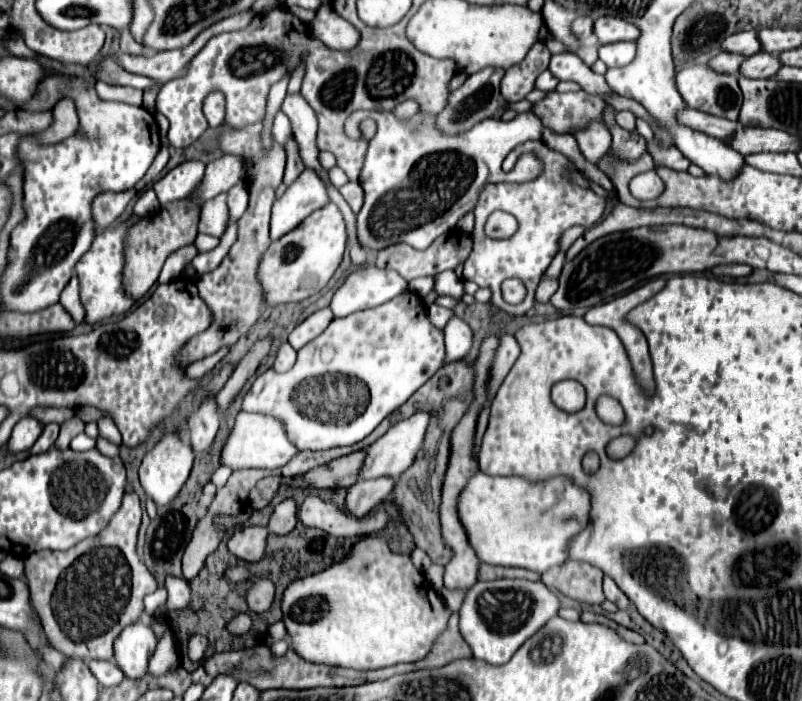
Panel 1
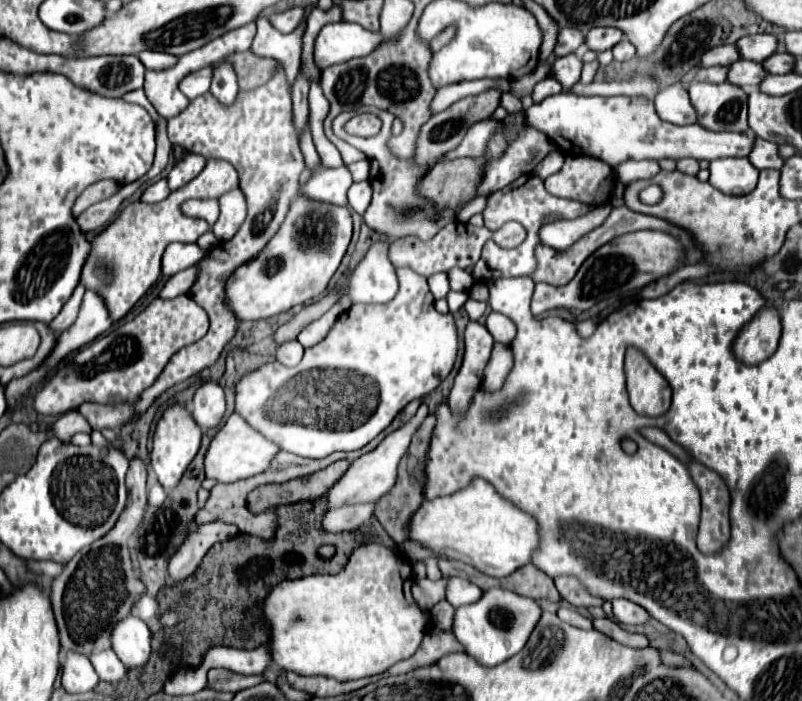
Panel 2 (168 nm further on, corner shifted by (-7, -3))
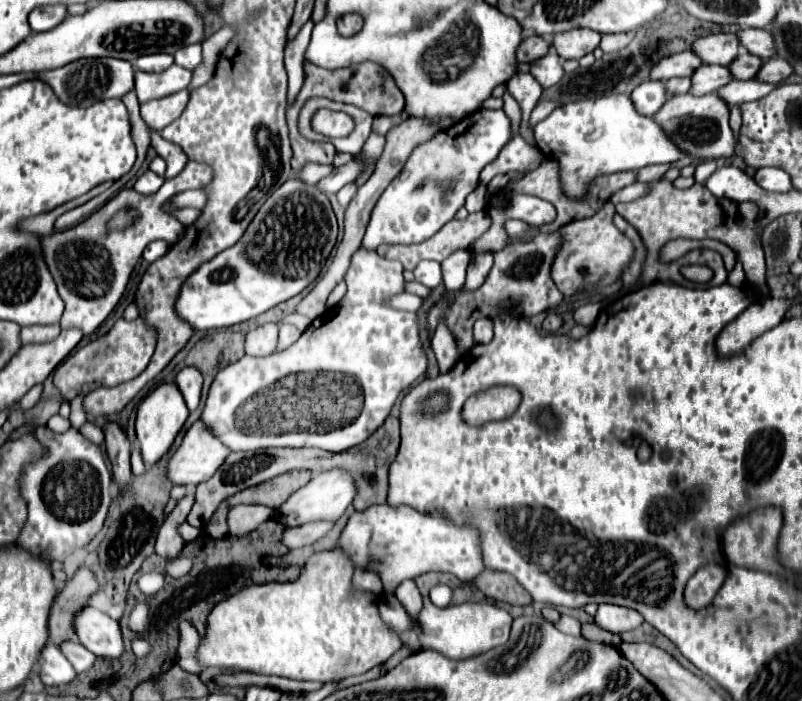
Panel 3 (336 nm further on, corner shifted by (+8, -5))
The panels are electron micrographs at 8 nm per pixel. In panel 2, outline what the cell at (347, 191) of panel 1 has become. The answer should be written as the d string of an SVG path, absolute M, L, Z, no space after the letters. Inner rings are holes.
M359 181L353 183L349 189L349 207L355 209L359 215L365 213L371 201L371 183L369 181Z

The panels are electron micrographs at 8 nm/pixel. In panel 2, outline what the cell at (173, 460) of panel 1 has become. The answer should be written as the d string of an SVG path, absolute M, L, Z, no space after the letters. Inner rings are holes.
M175 403L175 405L167 407L163 411L161 419L157 421L157 427L153 433L153 451L151 451L153 471L165 491L169 491L171 487L175 487L179 483L179 477L185 473L187 465L199 451L199 445L201 445L201 429L195 423L193 415L185 409L185 405Z

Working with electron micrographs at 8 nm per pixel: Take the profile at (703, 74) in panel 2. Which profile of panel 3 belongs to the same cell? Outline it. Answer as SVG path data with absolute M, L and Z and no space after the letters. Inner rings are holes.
M676 77L676 79L668 79L666 81L668 97L678 95L678 93L688 93L690 87L692 87L692 79L690 77Z

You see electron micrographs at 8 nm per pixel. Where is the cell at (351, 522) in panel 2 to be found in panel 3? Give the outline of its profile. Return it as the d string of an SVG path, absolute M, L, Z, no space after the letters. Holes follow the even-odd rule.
M312 521L312 523L300 525L300 527L292 527L292 529L284 531L282 543L286 547L290 547L290 549L312 545L318 539L322 539L332 527L334 527L334 521L332 523L328 523L328 521Z

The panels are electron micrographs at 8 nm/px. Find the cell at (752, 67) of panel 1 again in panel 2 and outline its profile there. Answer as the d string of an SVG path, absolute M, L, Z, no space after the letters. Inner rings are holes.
M739 59L739 61L735 61L735 63L729 67L727 81L729 81L731 85L737 85L737 87L759 85L765 75L767 75L767 71L763 69L761 63Z

